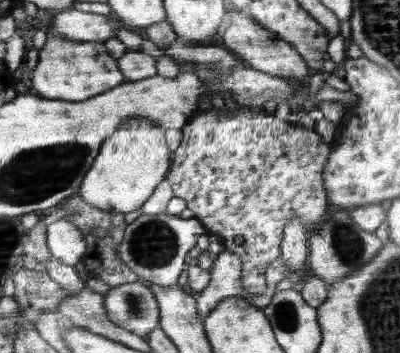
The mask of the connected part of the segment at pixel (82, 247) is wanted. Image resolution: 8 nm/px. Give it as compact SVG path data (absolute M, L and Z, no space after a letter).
M68 218L49 224L46 238L51 256L73 267L84 259L84 254L88 251L81 228Z

